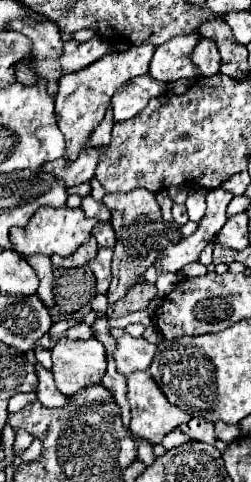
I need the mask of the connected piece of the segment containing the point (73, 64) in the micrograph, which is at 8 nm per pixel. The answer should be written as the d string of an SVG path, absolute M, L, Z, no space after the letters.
M98 34L84 44L80 44L76 40L68 40L68 42L64 42L64 50L58 56L62 74L82 70L88 64L92 64L94 60L98 60L100 56L104 56L106 52L108 52L108 44L102 44L102 36L98 36Z

